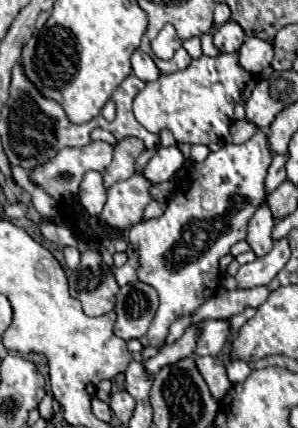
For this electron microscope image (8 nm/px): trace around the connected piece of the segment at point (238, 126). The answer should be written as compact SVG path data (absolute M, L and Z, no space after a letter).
M237 120L231 126L231 134L229 134L229 142L233 144L241 144L247 142L259 128L255 128L255 124L251 124L249 120Z

